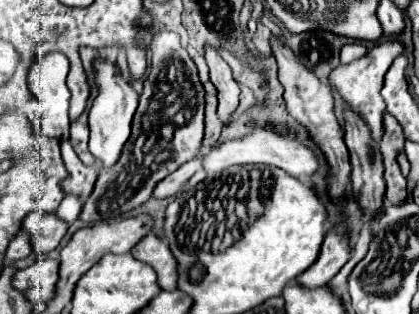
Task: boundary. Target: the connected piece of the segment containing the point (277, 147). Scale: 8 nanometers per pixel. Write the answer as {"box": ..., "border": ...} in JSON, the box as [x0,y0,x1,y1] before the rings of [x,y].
{"box":[203,130,317,180],"border":[[[265,130],[253,132],[253,134],[249,134],[241,140],[227,140],[225,144],[211,150],[203,158],[203,168],[205,168],[210,180],[221,175],[230,166],[262,166],[262,164],[263,166],[277,166],[277,168],[281,168],[281,170],[285,170],[287,174],[293,174],[293,176],[299,176],[299,174],[311,176],[317,170],[317,160],[315,160],[315,154],[313,154],[311,148],[307,148],[305,144],[297,142],[291,136],[275,136],[275,134],[265,132]]]}

